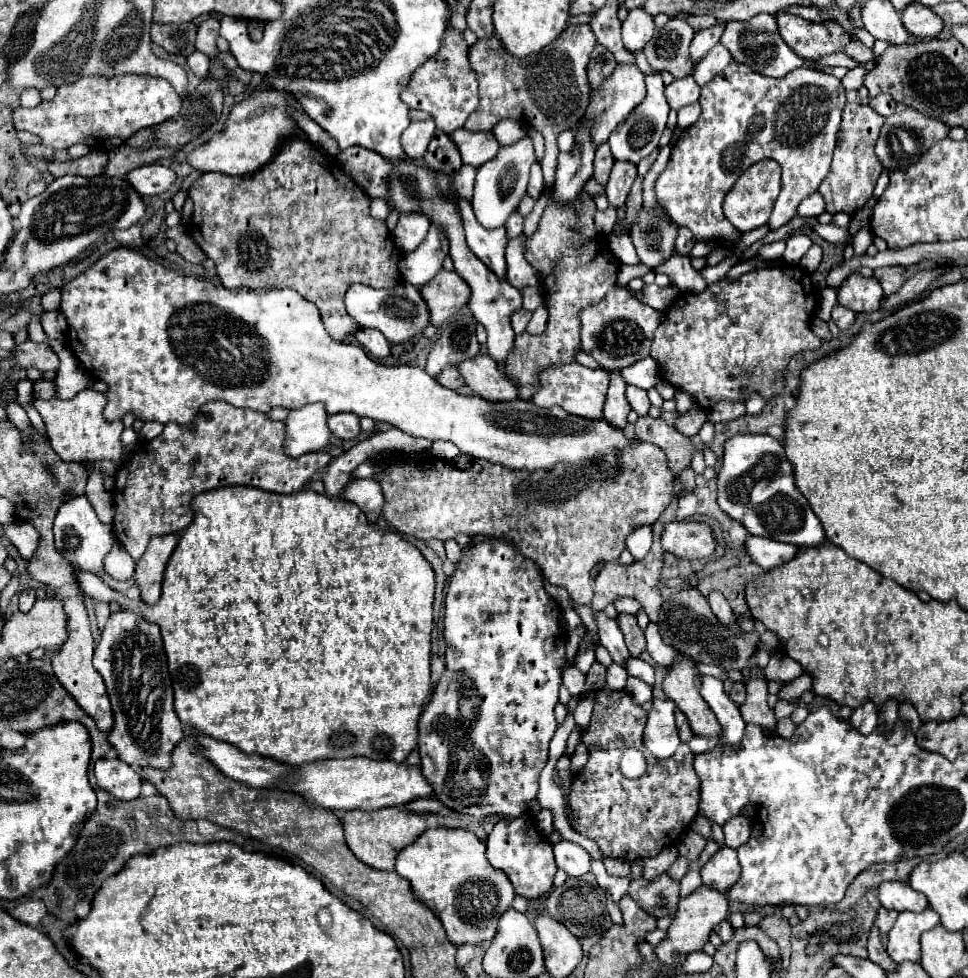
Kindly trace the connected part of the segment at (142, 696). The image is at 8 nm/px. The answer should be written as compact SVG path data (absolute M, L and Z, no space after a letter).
M127 610L111 614L95 648L93 666L103 676L113 706L115 722L109 742L119 752L119 758L133 768L169 768L171 750L183 738L183 726L173 708L173 688L159 626Z

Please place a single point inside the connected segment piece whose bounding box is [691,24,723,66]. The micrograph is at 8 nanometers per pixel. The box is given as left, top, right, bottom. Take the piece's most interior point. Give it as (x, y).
(705, 40)

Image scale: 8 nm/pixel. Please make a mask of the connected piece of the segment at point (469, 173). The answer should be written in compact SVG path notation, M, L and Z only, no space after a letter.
M463 166L461 172L451 178L451 186L457 190L457 194L465 200L471 200L471 194L473 194L473 180L475 180L475 168L471 166Z

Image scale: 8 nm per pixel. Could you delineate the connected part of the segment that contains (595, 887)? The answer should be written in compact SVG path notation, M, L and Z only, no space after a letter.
M587 872L585 878L567 878L565 884L553 888L553 892L547 896L545 906L547 906L547 912L555 920L565 924L567 930L571 934L575 934L577 938L599 936L613 926L613 922L609 918L609 912L607 912L607 906L605 906L605 894L599 888L599 884L597 884L597 880L591 872Z

